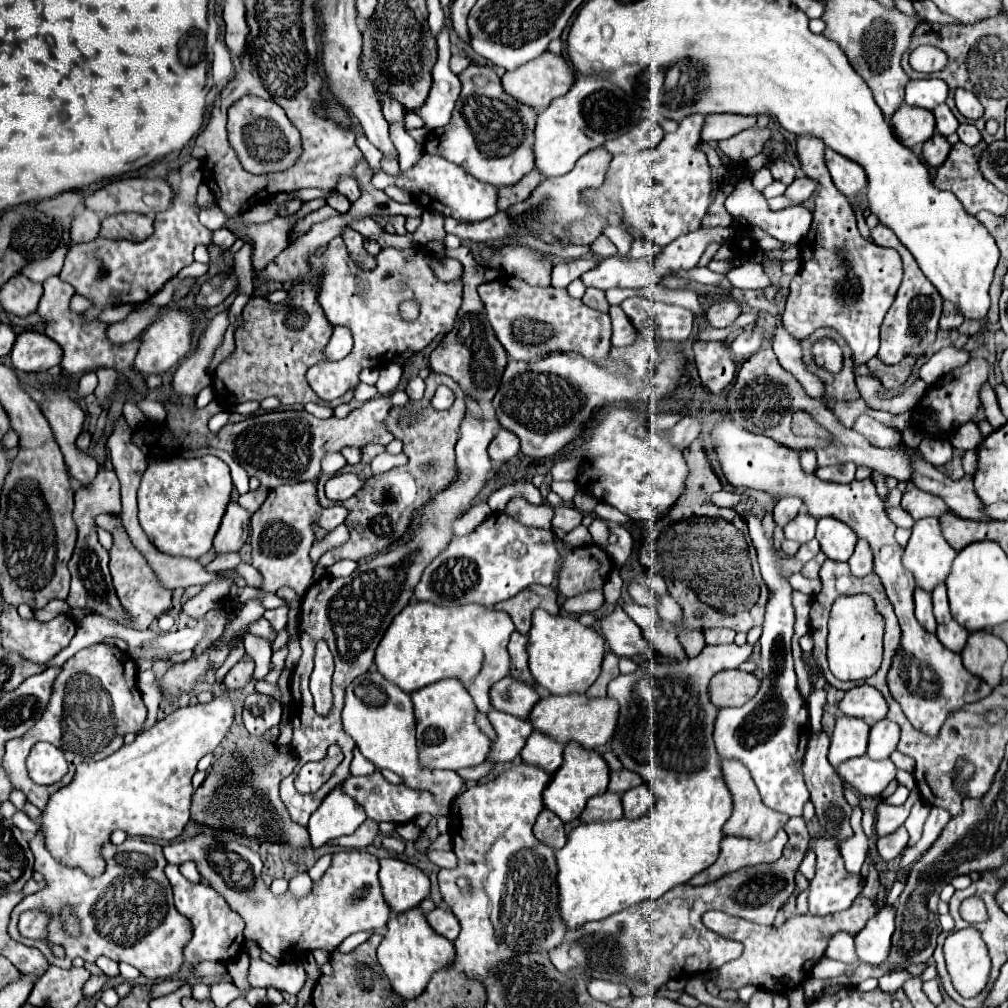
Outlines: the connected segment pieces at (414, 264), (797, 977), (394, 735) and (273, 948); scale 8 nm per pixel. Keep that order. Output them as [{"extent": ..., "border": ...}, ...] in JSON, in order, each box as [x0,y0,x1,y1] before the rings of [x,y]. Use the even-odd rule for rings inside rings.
[{"extent":[308,241,462,401],"border":[[[330,241],[316,251],[320,255],[320,305],[326,319],[334,325],[350,329],[354,347],[340,361],[320,361],[308,369],[308,383],[314,393],[324,401],[334,401],[346,391],[356,389],[362,369],[378,369],[394,361],[406,349],[422,351],[436,335],[448,333],[454,327],[456,313],[462,305],[462,281],[438,281],[430,269],[430,257],[420,247],[410,249],[382,249],[378,265],[372,271],[362,271],[350,259],[344,241]],[[406,299],[420,303],[420,315],[416,321],[402,321],[398,305]]]},{"extent":[702,895,876,989],"border":[[[858,895],[854,899],[854,905],[850,905],[850,909],[842,911],[842,913],[832,913],[832,915],[824,915],[824,917],[814,917],[814,915],[794,915],[790,917],[784,925],[780,927],[762,927],[756,923],[750,923],[746,919],[736,919],[730,917],[722,911],[708,911],[704,913],[702,921],[708,929],[712,929],[714,933],[726,937],[726,939],[734,939],[740,941],[744,945],[742,957],[728,961],[726,965],[722,965],[718,969],[718,981],[716,985],[720,989],[740,989],[742,985],[756,985],[756,987],[764,987],[768,989],[768,975],[776,981],[786,981],[790,987],[770,987],[770,989],[794,989],[796,985],[800,985],[812,965],[816,965],[816,961],[824,955],[824,949],[828,945],[828,939],[838,933],[838,931],[848,931],[850,935],[856,935],[866,923],[868,919],[872,919],[876,915],[876,907],[870,899],[866,899],[864,895]]]},{"extent":[342,667,464,807],"border":[[[376,667],[368,669],[356,677],[346,687],[346,701],[342,709],[344,731],[356,741],[360,753],[376,765],[376,769],[390,769],[404,777],[404,783],[412,789],[426,789],[434,795],[438,805],[448,807],[452,799],[460,793],[464,779],[456,771],[432,771],[418,767],[418,747],[416,747],[416,725],[414,707],[410,695],[404,693],[394,683],[386,681]]]},{"extent":[164,833,390,961],"border":[[[200,833],[168,843],[164,847],[164,857],[174,865],[194,861],[200,875],[222,897],[226,897],[228,905],[244,919],[244,937],[258,941],[260,947],[278,961],[292,961],[294,957],[302,957],[306,951],[314,949],[334,951],[352,933],[386,927],[390,917],[390,907],[386,905],[378,885],[379,860],[368,851],[352,849],[334,853],[322,879],[314,883],[312,893],[300,901],[296,901],[290,891],[282,897],[274,897],[260,877],[260,855],[236,839],[222,843],[212,839],[212,835]]]}]

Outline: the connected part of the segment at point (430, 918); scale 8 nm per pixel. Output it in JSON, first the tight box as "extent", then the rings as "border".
{"extent":[426,907,460,941],"border":[[[436,907],[434,911],[430,911],[430,913],[426,915],[426,921],[428,921],[428,925],[430,925],[438,935],[442,935],[442,937],[446,937],[446,939],[450,939],[450,941],[454,941],[454,939],[458,937],[458,933],[460,933],[460,925],[458,925],[454,913],[450,913],[450,911],[444,911],[444,909],[438,909],[438,907]]]}

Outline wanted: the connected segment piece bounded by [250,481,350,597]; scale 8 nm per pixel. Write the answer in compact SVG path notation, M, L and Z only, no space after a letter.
M317 481L287 483L270 491L266 503L252 515L252 565L262 573L264 581L260 591L276 593L280 587L292 587L300 597L308 591L308 583L314 575L314 563L310 559L310 547L314 543L312 525L320 525L326 531L336 529L348 517L348 509L342 505L322 507L317 498Z

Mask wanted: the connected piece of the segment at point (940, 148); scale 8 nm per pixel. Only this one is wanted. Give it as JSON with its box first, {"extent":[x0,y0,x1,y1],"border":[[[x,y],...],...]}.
{"extent":[922,133,950,167],"border":[[[934,133],[934,137],[930,137],[922,147],[922,159],[930,167],[940,167],[946,161],[948,153],[950,153],[950,143],[940,133]]]}

